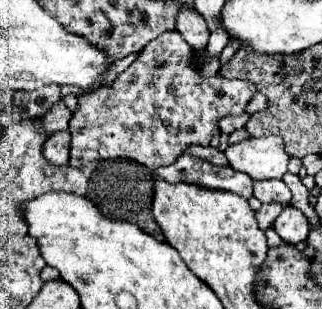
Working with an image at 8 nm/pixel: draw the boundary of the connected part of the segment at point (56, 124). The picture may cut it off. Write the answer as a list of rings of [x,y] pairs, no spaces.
[[[58,102],[58,104],[52,106],[52,110],[50,110],[46,116],[42,116],[42,118],[38,120],[38,124],[44,126],[46,134],[50,136],[50,134],[54,134],[54,132],[68,130],[70,118],[72,118],[72,112],[66,108],[66,104],[64,104],[64,102]]]

